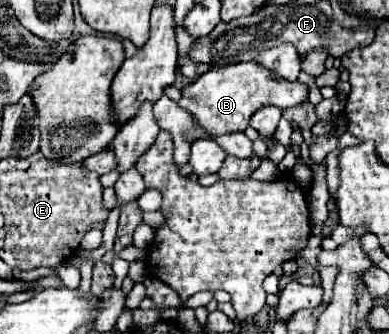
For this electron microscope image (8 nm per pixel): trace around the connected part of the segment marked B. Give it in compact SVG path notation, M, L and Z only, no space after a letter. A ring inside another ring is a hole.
M241 62L235 66L213 68L207 74L199 76L193 84L183 88L181 100L177 104L183 110L187 110L209 136L221 136L245 132L245 128L249 126L249 118L263 106L277 106L285 110L305 102L305 98L307 98L305 84L267 76L267 70L263 70L259 64Z

